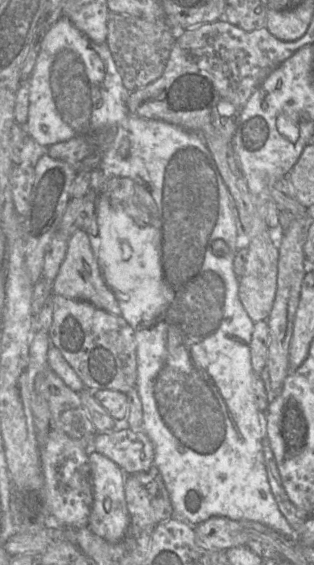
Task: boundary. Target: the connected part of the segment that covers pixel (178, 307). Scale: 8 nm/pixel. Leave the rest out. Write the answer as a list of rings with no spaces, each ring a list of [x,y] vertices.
[[[61,16],[47,30],[42,40],[40,51],[39,51],[39,54],[35,62],[35,66],[29,77],[29,87],[30,87],[30,90],[29,90],[28,119],[24,125],[20,125],[20,126],[24,131],[26,131],[33,138],[33,140],[37,143],[37,145],[40,147],[41,150],[45,150],[46,148],[48,148],[49,146],[53,144],[57,144],[59,142],[65,142],[75,137],[92,136],[95,139],[95,148],[100,149],[101,151],[101,161],[99,165],[90,172],[91,173],[90,192],[96,194],[96,205],[95,205],[95,212],[94,212],[93,218],[96,220],[96,224],[98,227],[98,234],[91,235],[91,236],[100,237],[98,263],[99,263],[99,268],[100,268],[102,278],[105,281],[106,285],[111,289],[111,291],[115,295],[118,301],[119,307],[121,309],[121,316],[126,320],[126,322],[132,327],[134,331],[134,335],[136,339],[136,346],[137,346],[137,350],[136,350],[137,379],[136,379],[135,389],[138,392],[138,395],[140,397],[141,404],[142,404],[142,410],[143,410],[142,429],[146,433],[146,435],[149,437],[149,439],[151,440],[154,446],[153,464],[157,467],[157,469],[162,475],[162,478],[166,486],[166,489],[169,493],[174,511],[185,516],[192,524],[194,524],[194,526],[204,522],[210,517],[221,516],[221,517],[227,517],[235,521],[248,520],[248,521],[259,522],[273,530],[276,530],[277,532],[284,535],[285,537],[288,537],[288,538],[295,537],[296,534],[294,532],[294,529],[291,527],[291,525],[286,520],[284,515],[281,513],[277,505],[277,502],[272,494],[271,487],[268,481],[266,467],[265,467],[264,453],[263,453],[263,447],[262,447],[262,439],[264,436],[262,435],[261,426],[259,422],[260,415],[265,414],[265,412],[261,412],[258,410],[256,403],[255,403],[255,396],[254,396],[254,391],[252,387],[253,368],[251,364],[250,343],[251,343],[251,337],[252,337],[255,322],[251,320],[251,318],[247,314],[246,310],[244,309],[239,299],[239,295],[238,295],[239,277],[235,274],[234,268],[233,268],[233,261],[235,258],[235,254],[238,250],[237,249],[238,228],[237,228],[237,217],[234,211],[234,203],[233,203],[233,200],[229,193],[228,188],[223,182],[223,179],[212,157],[212,154],[207,148],[203,138],[201,137],[199,133],[185,130],[176,125],[173,125],[173,124],[170,124],[164,121],[160,121],[160,120],[144,119],[144,118],[141,118],[141,117],[138,117],[132,114],[129,111],[128,106],[127,106],[127,99],[129,97],[130,92],[122,84],[120,74],[116,68],[115,62],[113,60],[112,54],[110,52],[110,49],[107,43],[106,42],[102,44],[94,43],[88,37],[86,37],[81,31],[79,31],[73,25],[73,23],[65,16]]]

